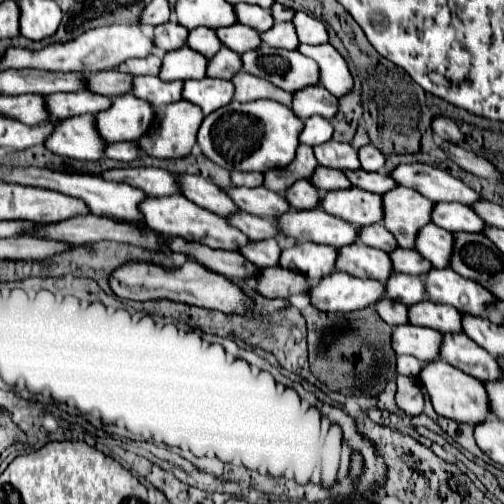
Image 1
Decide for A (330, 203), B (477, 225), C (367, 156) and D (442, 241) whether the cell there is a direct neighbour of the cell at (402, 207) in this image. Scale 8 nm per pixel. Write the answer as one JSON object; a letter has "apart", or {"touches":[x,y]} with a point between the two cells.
{"A":{"touches":[382,209]},"B":{"touches":[431,212]},"C":"apart","D":{"touches":[417,233]}}

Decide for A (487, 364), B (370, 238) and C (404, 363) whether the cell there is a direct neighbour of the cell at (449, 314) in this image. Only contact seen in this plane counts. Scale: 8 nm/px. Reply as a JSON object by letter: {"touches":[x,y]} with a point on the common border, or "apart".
{"A":{"touches":[452,332]},"B":"apart","C":"apart"}

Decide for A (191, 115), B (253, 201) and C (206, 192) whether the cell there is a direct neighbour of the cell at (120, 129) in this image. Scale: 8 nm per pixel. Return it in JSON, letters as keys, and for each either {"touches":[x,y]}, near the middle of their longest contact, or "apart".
{"A":{"touches":[148,128]},"B":"apart","C":"apart"}

